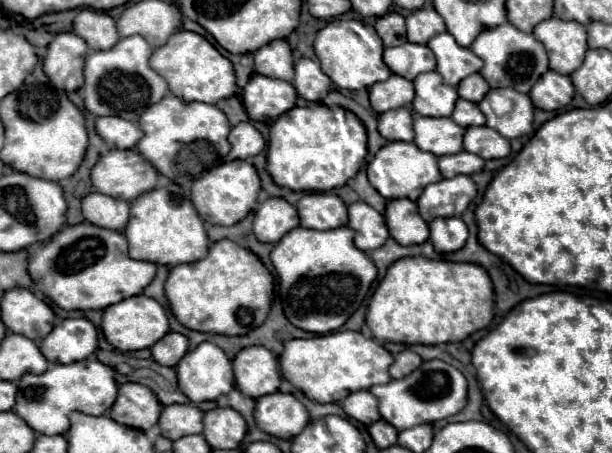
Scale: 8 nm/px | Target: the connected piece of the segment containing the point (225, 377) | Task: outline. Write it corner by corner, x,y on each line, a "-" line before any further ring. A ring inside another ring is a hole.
200,343
194,351
188,351
180,363
176,365
176,375
178,375
178,387
180,391
192,401
216,401
220,395
226,395
234,389
234,373
232,373
232,363
226,357
226,353
214,345
214,343

